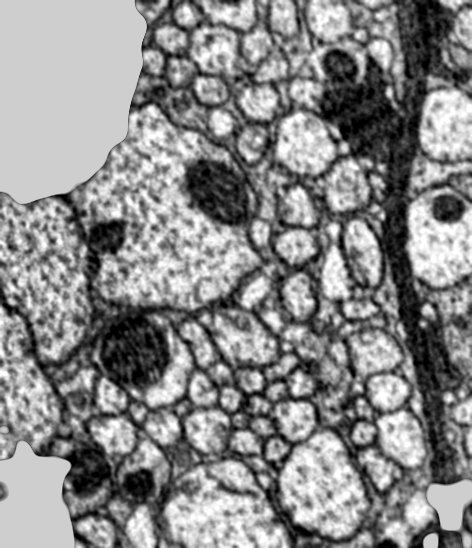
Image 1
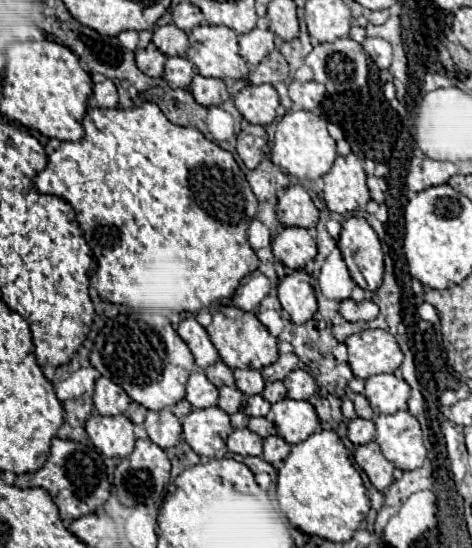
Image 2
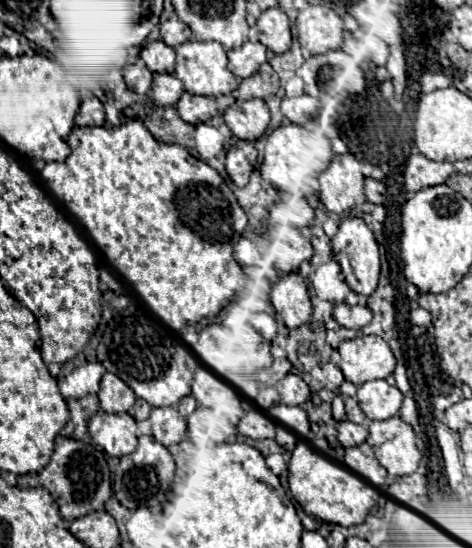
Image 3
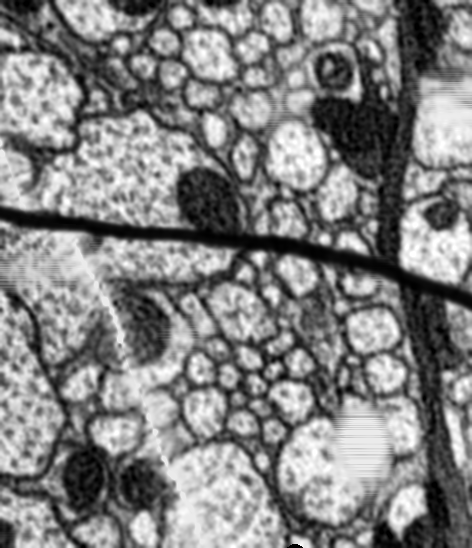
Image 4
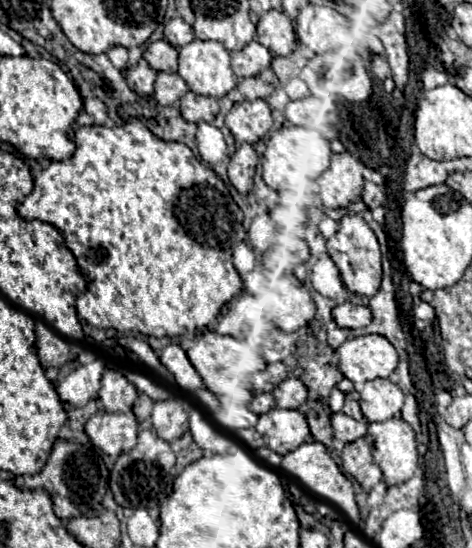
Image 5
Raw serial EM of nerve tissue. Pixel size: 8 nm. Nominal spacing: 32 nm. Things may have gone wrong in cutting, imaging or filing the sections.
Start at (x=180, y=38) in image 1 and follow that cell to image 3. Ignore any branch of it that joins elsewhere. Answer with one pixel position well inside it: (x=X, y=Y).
(x=158, y=55)

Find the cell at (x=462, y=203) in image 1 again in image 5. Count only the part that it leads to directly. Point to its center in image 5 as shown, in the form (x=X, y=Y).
(x=440, y=232)

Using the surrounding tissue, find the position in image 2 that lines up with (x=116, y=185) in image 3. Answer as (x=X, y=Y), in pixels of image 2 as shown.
(x=131, y=165)

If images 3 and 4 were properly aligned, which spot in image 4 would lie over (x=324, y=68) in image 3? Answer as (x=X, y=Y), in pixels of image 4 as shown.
(x=326, y=59)

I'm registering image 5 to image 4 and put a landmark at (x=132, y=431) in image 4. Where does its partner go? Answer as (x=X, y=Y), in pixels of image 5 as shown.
(x=131, y=430)

